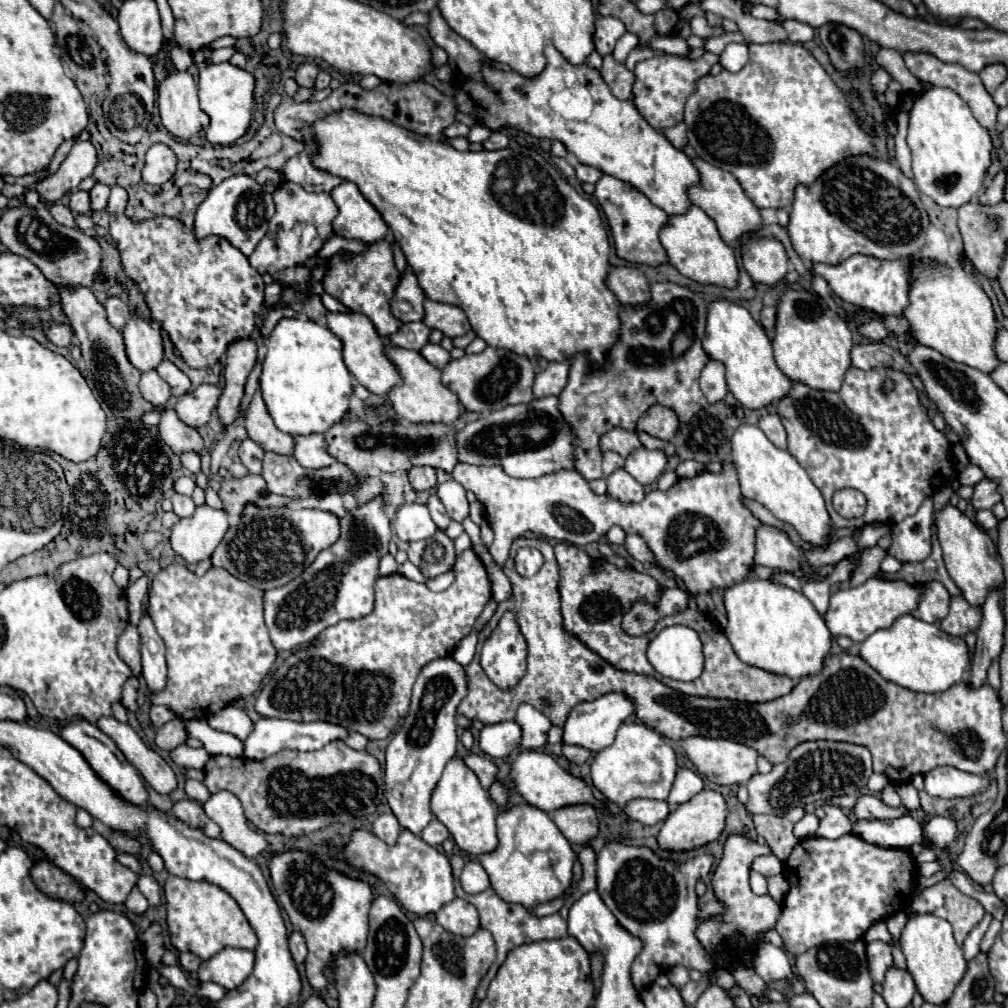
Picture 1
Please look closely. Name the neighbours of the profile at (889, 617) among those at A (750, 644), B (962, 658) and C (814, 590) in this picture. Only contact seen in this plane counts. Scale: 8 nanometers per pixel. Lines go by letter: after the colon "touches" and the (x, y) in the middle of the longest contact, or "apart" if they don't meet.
A: touches (828, 627)
B: touches (884, 628)
C: touches (829, 602)

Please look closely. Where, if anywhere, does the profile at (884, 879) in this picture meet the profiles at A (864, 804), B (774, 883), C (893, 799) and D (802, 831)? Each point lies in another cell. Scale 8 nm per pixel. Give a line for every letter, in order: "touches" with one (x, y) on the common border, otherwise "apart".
A: apart
B: touches (786, 887)
C: apart
D: touches (806, 837)

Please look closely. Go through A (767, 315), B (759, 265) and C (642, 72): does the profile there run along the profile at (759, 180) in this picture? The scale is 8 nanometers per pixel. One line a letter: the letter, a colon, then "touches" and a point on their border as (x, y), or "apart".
A: apart
B: apart
C: touches (691, 94)

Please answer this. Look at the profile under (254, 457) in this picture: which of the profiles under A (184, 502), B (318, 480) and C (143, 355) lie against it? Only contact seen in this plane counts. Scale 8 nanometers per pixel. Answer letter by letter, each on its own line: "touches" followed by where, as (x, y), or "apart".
A: apart
B: touches (262, 463)
C: apart

